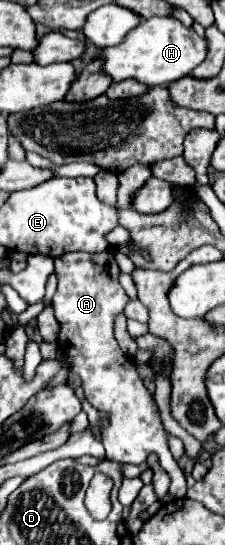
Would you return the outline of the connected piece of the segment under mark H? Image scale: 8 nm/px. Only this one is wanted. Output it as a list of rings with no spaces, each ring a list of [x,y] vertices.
[[[152,16],[142,20],[128,36],[104,50],[104,72],[110,74],[114,80],[124,78],[140,78],[146,86],[168,86],[174,80],[188,76],[198,64],[204,62],[208,54],[208,40],[198,36],[194,28],[184,26],[174,16]]]

